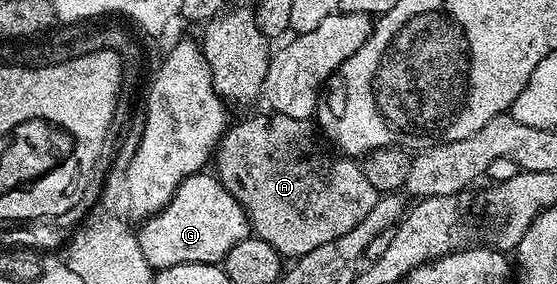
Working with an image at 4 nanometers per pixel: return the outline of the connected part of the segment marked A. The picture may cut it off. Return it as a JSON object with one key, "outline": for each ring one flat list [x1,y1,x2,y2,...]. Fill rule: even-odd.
{"outline":[[270,112,265,115,250,116,247,120,240,121,239,124,231,123,227,127,225,134,222,135,222,141,218,144,216,175,228,190,228,194,232,194,232,198,246,212,246,218,253,235,263,239,264,242,268,242,269,246,274,247,282,258,288,258,288,256,290,256,289,258,297,258,316,250,316,246,324,246,324,242,332,242,332,238,340,238,344,234,348,234,348,230,352,230,357,224,364,222,364,218,368,218,368,210,372,210,372,206,376,206,380,193,372,186,372,182,368,182,368,178,364,178,364,170,357,159,345,154,329,156,326,152,314,152,314,132,316,133,316,128,310,120,293,120,279,112]]}

